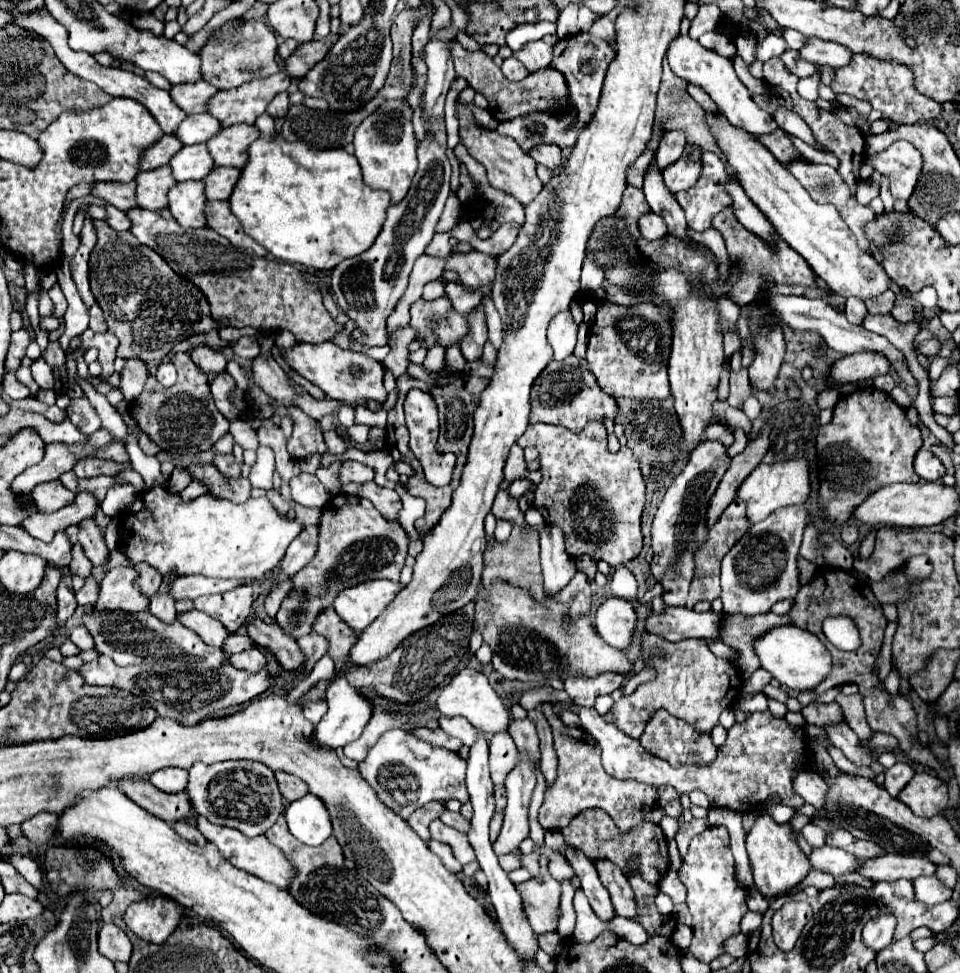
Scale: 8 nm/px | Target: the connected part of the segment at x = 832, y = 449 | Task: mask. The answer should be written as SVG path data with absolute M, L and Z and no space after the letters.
M862 388L856 390L844 398L838 400L834 406L834 418L828 426L822 426L816 438L816 450L818 456L822 456L824 472L822 472L822 486L820 486L820 504L824 506L824 512L830 518L830 524L846 524L852 516L854 508L860 506L862 500L866 500L870 494L880 490L882 486L896 484L896 482L918 482L920 478L914 478L914 454L922 446L922 434L916 426L912 426L904 414L904 408L900 408L890 394L880 392L876 388Z

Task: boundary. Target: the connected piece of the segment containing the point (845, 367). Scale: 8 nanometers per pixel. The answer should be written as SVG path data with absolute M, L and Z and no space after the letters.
M862 352L862 354L844 356L832 366L828 388L832 388L834 384L842 384L842 382L860 382L866 378L876 378L878 374L886 374L888 370L890 370L890 362L886 362L882 354Z

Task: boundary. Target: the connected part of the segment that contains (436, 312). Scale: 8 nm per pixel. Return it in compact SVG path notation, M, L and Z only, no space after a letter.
M446 294L436 300L414 302L410 308L410 326L418 332L416 340L422 340L422 348L426 350L434 344L440 344L446 350L452 344L460 344L468 334L466 316L454 312Z

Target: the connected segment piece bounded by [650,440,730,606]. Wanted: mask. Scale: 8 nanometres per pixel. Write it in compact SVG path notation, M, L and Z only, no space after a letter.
M706 440L702 442L688 458L686 468L674 478L670 488L666 490L662 504L654 516L652 524L652 574L664 576L660 582L664 586L664 602L668 606L686 606L688 586L694 576L694 552L704 542L708 528L706 528L706 508L720 484L722 476L730 466L730 456L726 446L720 440Z

